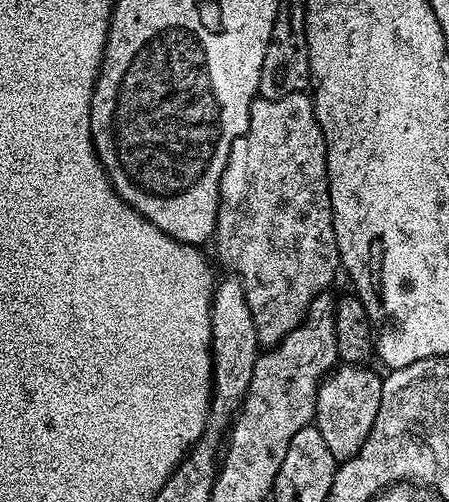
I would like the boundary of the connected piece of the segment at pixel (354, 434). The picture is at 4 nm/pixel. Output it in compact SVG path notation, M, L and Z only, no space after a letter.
M339 364L319 385L313 425L321 432L329 452L333 452L336 460L352 458L365 444L373 428L373 420L377 420L377 408L381 408L383 378L367 369L371 368L366 365Z

